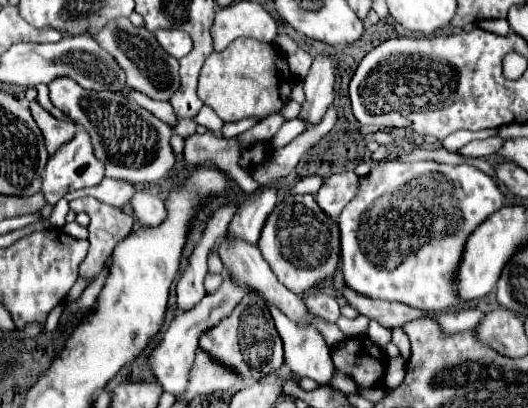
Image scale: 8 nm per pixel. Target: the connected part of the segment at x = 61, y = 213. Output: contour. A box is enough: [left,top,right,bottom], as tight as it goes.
[49,198,70,227]

